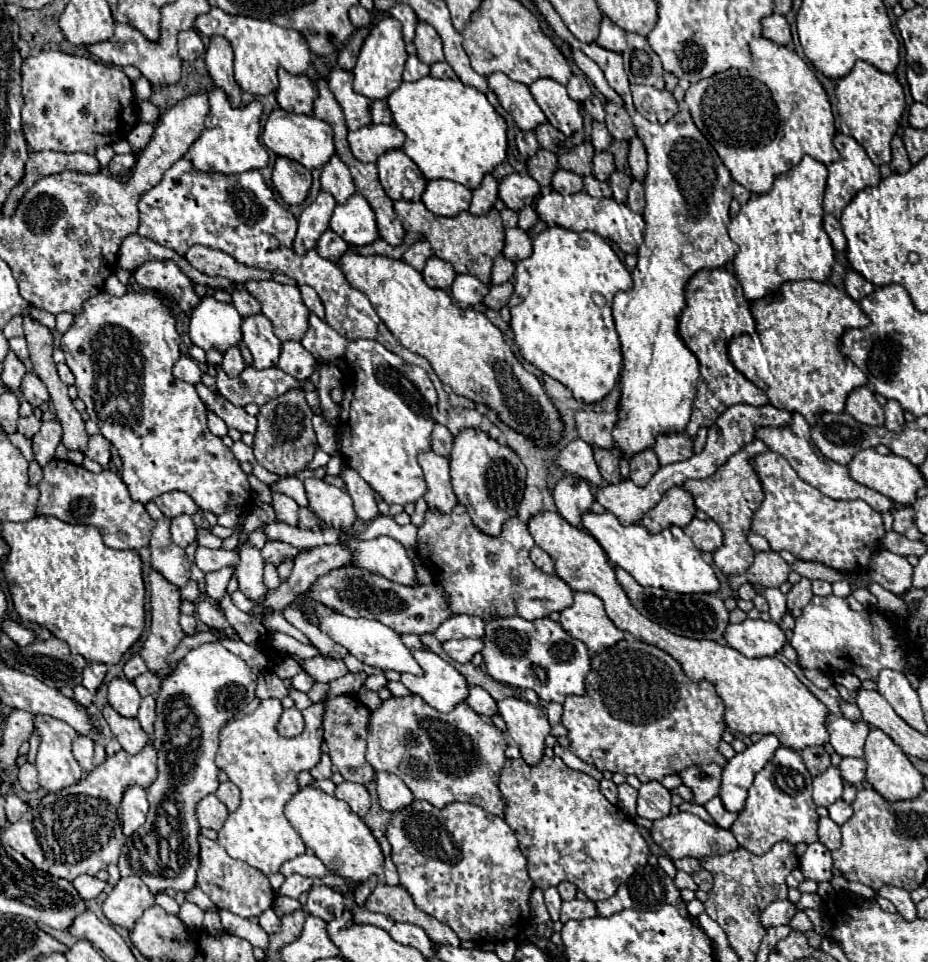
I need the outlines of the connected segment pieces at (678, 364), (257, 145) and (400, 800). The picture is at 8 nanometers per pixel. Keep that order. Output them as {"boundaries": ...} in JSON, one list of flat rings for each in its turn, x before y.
{"boundaries":[[[572,50,572,58,576,66,594,82,594,86,606,96,606,100,620,102,628,108,632,122,636,126,636,134,642,138,646,152,648,152,648,174,644,178,644,192,646,192,646,234,644,246,648,252,638,252,638,264,632,272,634,286,622,294,614,296,612,314,616,322,616,332,622,344,624,356,624,370,622,370,622,398,620,398,620,422,614,428,614,442,616,448,630,458,632,454,646,450,652,446,658,434,666,434,668,430,682,432,690,422,692,402,696,398,696,384,698,384,698,360,696,356,684,346,678,336,678,316,684,308,684,286,692,274,702,268,720,268,730,258,734,258,738,246,728,236,728,208,732,202,732,176,728,168,722,164,716,150,710,142,702,136,702,132,694,126,690,114,686,110,678,112,666,124,648,122,642,114,634,112,632,102,624,102,606,82,602,70,594,60,590,60,582,50]],[[222,88,210,90,210,114,204,122,202,136,190,146,184,158,192,160,194,168,200,172,246,172,246,170,260,170,268,166,268,152,260,142,260,116,264,106,260,100,252,100,246,106,232,108,228,96]],[[390,772,376,774,376,792,380,806,388,812,396,812,414,800,410,788,396,774]]]}

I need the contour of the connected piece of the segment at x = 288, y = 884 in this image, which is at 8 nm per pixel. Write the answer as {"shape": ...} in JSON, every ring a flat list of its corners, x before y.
{"shape":[[292,874,286,878,286,882,280,886,280,894,282,896,290,896,290,898,298,898,302,892,308,892,310,886,314,884,312,878,306,878,306,876,300,876,300,874]]}

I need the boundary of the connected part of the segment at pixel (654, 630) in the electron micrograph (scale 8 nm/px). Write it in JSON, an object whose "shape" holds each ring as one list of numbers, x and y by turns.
{"shape":[[540,512,528,520,528,530,544,552,550,554,556,574,578,592,596,594,606,608,608,618,622,632,630,632,634,638,658,646,668,652,686,672,692,682,710,682,714,684,718,696,722,698,726,712,724,720,728,728,736,734,776,734,780,744,792,750,802,750,806,746,822,746,826,744,826,706,796,678,796,674,784,666,776,656,770,658,746,658,738,650,718,644,712,640,694,640,686,636,678,636,658,622,642,616,630,602,628,594,616,580,614,566,608,562,604,548,584,530,574,528,556,512]]}

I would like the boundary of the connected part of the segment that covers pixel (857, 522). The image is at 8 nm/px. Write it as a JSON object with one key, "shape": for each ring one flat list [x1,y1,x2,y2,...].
{"shape":[[772,450,752,456,750,464,764,490,764,500,752,514,750,532,764,536,774,552,788,550,798,560,822,562,846,574,862,574,868,570,870,558,876,548,882,548,886,534,880,512,862,500,844,502,824,496,818,488,800,480,792,466]]}

